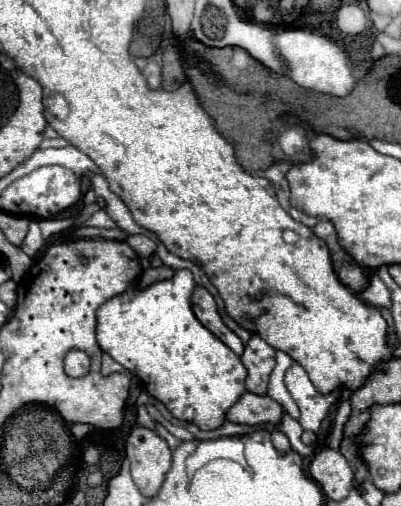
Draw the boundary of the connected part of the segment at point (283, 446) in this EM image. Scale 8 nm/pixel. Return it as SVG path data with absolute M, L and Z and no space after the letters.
M274 430L271 433L271 440L274 447L281 453L286 453L290 450L290 443L288 438L278 430Z

